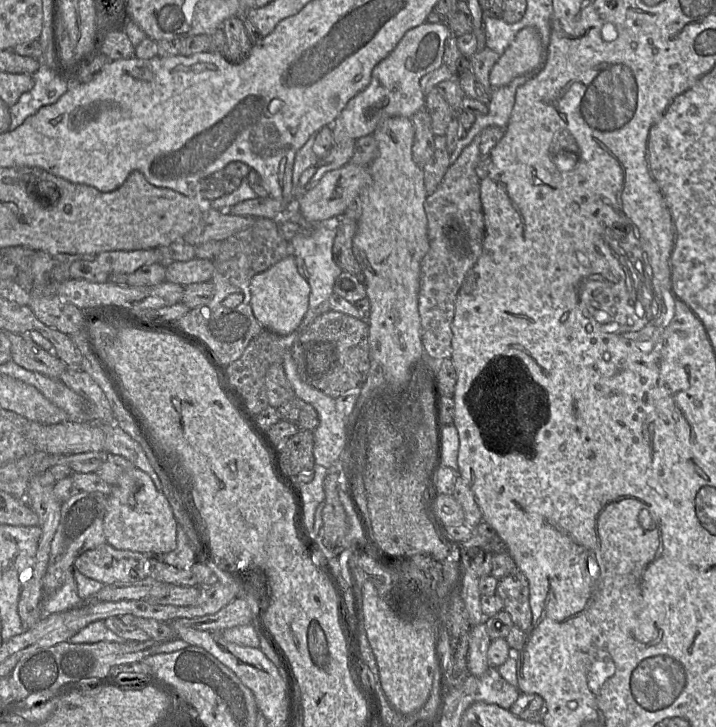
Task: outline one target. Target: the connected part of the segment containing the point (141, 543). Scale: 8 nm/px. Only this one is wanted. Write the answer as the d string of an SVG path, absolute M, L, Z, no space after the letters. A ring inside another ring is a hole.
M137 467L127 470L107 498L103 530L114 548L154 555L170 553L176 548L177 521L172 508L147 473Z

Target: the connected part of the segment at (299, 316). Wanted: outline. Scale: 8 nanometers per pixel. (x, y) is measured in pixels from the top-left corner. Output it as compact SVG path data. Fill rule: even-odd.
M290 254L251 279L250 305L263 329L287 336L296 331L302 322L309 307L310 291L309 283L298 271L295 256Z

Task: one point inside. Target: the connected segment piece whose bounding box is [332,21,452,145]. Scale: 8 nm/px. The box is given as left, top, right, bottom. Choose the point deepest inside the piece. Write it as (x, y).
(394, 90)

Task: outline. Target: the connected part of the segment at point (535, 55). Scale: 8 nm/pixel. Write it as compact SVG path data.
M533 27L521 29L511 45L500 55L490 72L493 88L508 85L513 79L535 71L542 64L542 44Z

